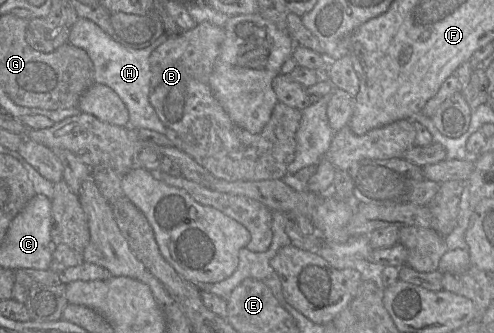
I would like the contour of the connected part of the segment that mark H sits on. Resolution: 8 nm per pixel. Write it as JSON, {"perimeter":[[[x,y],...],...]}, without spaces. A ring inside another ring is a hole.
{"perimeter":[[[79,18],[72,26],[68,42],[85,50],[94,65],[94,83],[106,85],[113,89],[125,103],[129,112],[129,126],[133,129],[149,129],[166,134],[165,127],[149,101],[151,68],[149,57],[151,53],[172,36],[162,34],[150,46],[144,49],[125,47],[111,38],[93,21]]]}

